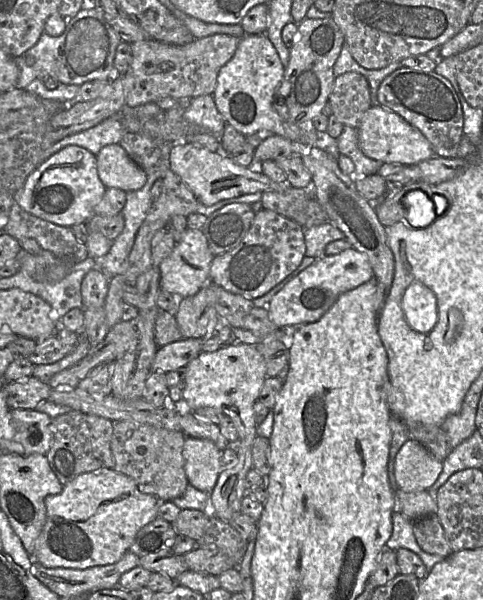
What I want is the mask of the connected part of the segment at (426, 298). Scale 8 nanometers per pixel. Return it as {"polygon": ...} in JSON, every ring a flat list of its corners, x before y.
{"polygon":[[413,282,406,288,402,310,408,325,420,333,429,333,438,320,437,298,420,282]]}

